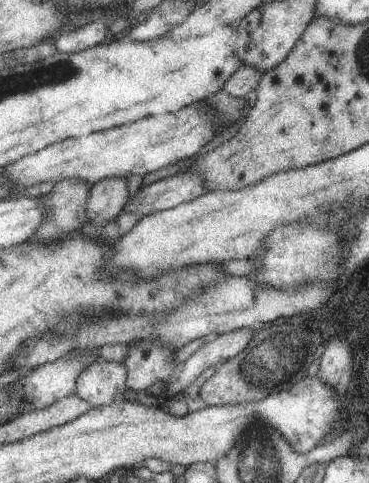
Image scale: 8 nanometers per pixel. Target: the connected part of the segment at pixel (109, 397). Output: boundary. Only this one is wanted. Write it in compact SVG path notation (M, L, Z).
M99 356L90 362L75 381L75 394L91 407L126 399L127 369L124 364Z

